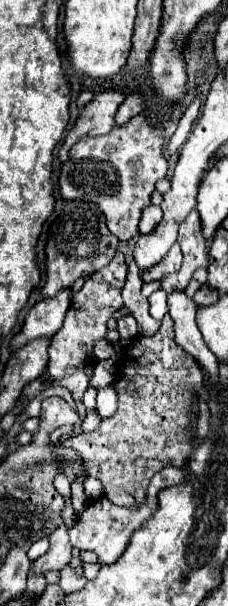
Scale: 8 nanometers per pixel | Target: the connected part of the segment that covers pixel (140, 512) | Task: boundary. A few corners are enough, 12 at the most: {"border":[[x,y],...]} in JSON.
{"border":[[184,467],[162,469],[144,507],[92,501],[70,529],[70,545],[100,563],[124,553],[132,531],[156,511],[156,495],[182,483]]}

